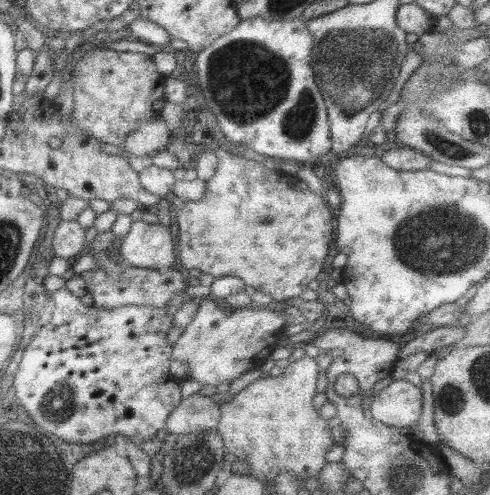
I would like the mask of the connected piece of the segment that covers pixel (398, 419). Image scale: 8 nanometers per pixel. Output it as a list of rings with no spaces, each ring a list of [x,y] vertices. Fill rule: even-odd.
[[[404,379],[393,380],[378,394],[372,395],[368,412],[386,426],[410,427],[420,416],[420,389]]]

